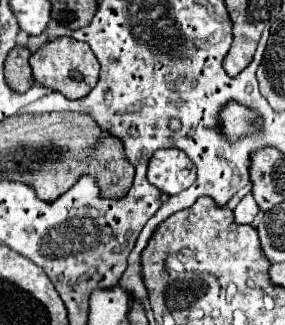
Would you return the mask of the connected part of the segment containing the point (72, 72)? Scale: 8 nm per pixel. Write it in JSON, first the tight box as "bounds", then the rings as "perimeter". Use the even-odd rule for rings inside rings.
{"bounds":[31,37,99,99],"perimeter":[[[59,37],[45,43],[37,53],[31,55],[33,77],[39,85],[63,93],[67,99],[83,99],[99,81],[99,63],[87,43],[71,37]]]}

